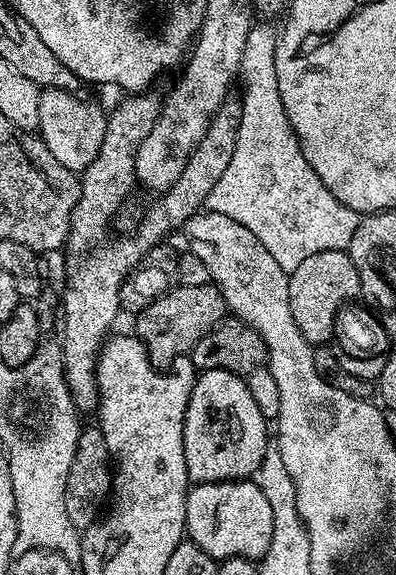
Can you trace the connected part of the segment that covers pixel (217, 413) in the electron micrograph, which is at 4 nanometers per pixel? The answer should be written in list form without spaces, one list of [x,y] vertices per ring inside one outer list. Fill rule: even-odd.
[[[228,370],[198,372],[186,407],[184,458],[194,484],[253,477],[264,458],[268,422],[260,414],[245,379]]]

